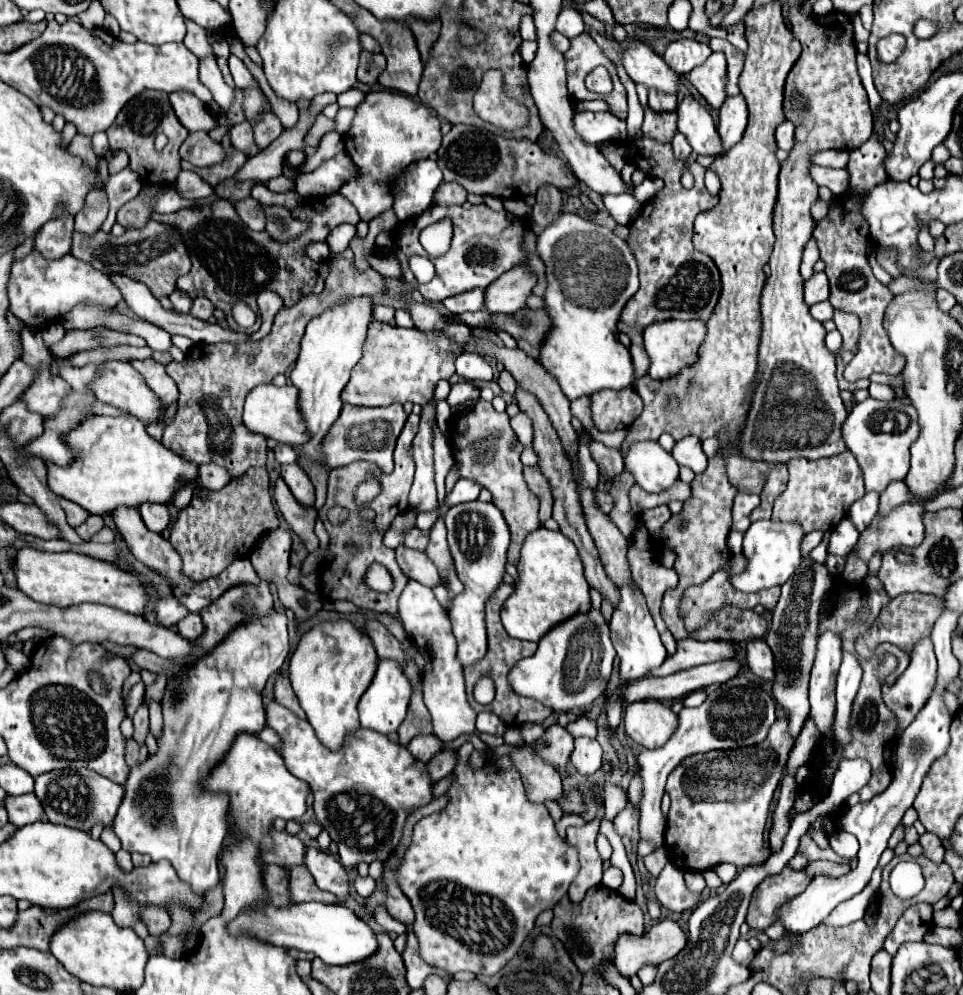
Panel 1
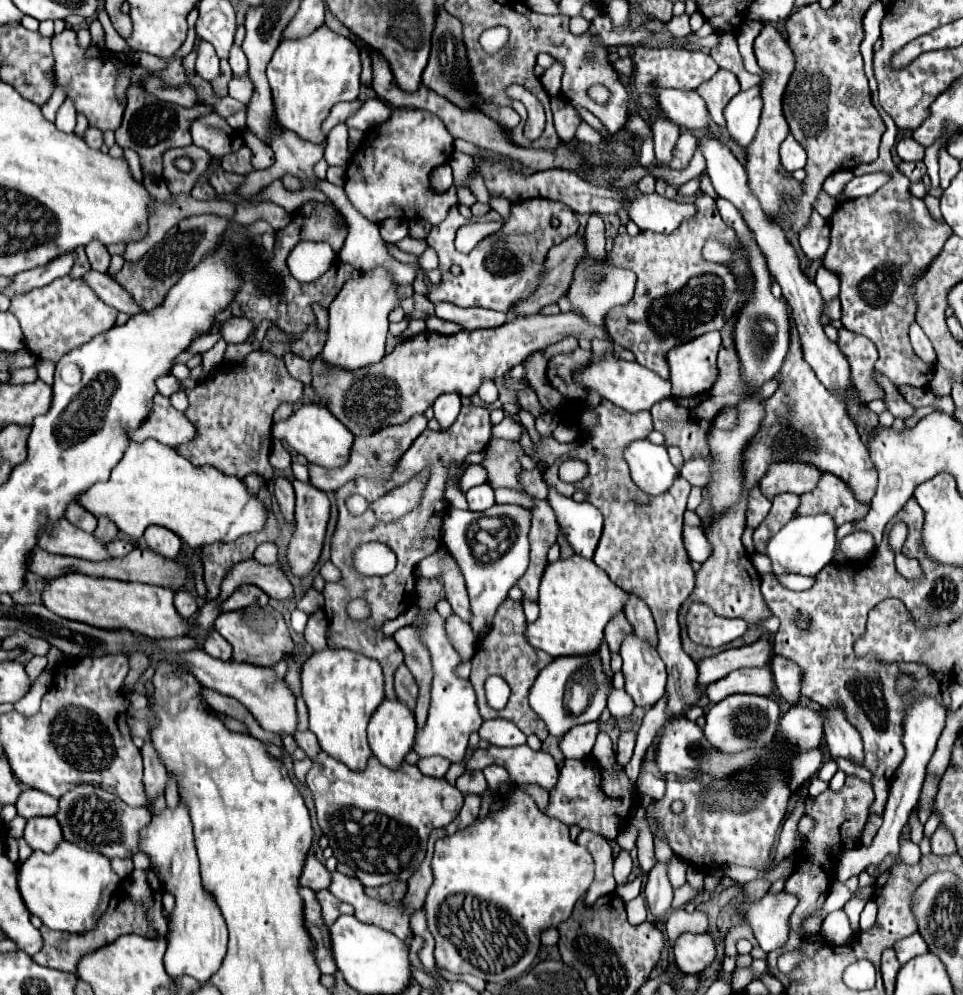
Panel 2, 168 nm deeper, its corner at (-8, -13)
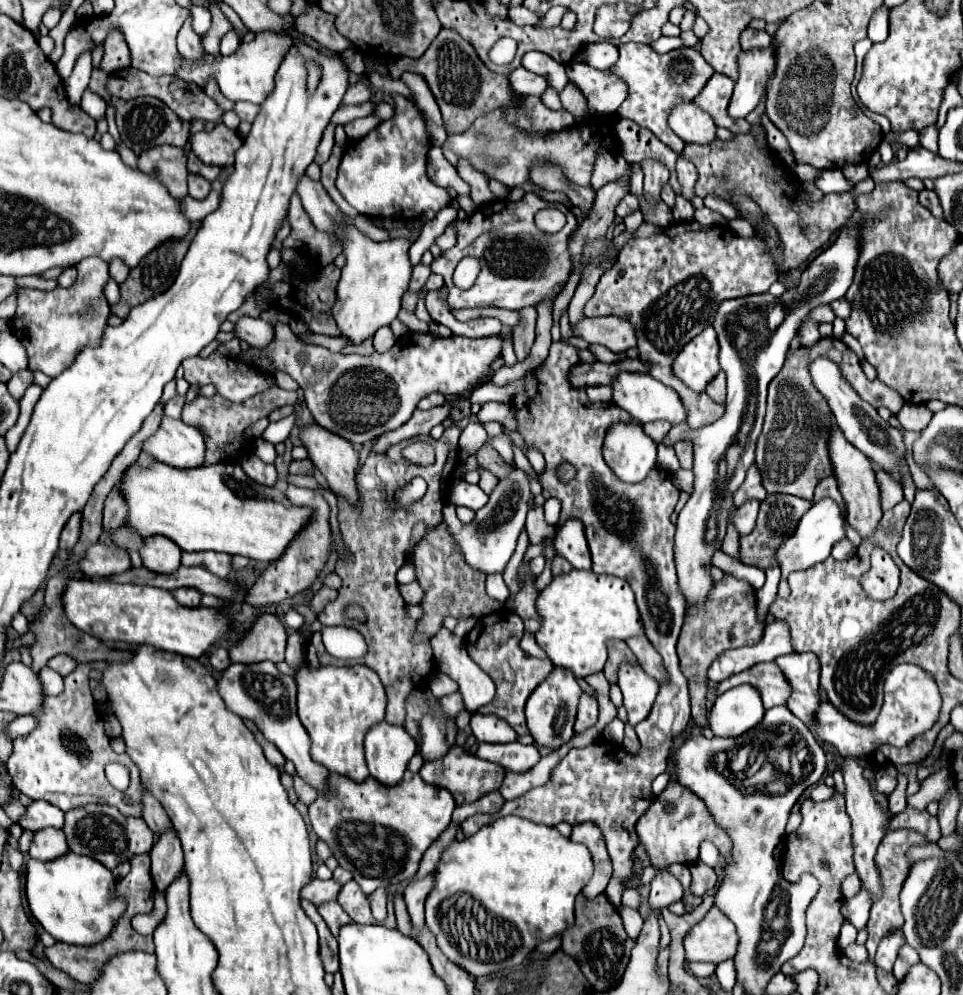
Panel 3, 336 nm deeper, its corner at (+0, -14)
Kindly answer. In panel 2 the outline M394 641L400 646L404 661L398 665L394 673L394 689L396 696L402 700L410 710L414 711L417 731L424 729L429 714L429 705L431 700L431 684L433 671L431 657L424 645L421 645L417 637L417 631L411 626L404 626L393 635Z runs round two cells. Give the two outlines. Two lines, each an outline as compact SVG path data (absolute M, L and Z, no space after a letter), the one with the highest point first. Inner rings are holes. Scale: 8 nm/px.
M404 626L393 635L394 641L400 646L404 661L419 688L414 708L417 731L424 729L429 714L431 700L431 684L433 671L431 657L417 637L417 631L411 626Z
M400 663L394 673L394 689L396 696L413 711L419 688L412 677L412 673L404 663Z

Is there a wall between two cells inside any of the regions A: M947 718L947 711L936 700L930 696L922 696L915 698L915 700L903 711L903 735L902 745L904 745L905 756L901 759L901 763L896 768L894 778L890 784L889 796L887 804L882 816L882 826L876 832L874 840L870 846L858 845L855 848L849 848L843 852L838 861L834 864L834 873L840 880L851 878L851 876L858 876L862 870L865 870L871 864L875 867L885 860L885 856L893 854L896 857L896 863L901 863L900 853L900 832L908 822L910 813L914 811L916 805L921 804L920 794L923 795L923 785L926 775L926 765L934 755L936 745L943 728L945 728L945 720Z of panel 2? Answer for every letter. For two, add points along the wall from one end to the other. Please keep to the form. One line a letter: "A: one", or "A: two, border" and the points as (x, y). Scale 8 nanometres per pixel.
A: one

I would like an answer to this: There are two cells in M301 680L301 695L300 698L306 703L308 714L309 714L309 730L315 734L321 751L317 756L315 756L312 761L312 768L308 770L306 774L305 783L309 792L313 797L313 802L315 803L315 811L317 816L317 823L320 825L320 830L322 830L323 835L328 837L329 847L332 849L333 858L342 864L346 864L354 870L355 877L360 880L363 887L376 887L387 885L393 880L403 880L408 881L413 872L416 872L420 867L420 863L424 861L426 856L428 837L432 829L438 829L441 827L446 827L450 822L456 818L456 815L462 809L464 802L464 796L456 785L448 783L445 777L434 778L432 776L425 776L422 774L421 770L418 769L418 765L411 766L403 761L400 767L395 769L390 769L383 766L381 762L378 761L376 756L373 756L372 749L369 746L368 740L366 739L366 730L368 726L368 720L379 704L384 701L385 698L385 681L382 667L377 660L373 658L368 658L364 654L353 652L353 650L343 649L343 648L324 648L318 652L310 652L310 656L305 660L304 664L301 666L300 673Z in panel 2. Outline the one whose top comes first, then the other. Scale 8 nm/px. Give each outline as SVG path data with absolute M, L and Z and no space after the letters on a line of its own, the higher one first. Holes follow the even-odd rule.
M343 648L310 652L301 666L301 695L309 714L309 730L315 734L321 751L343 762L353 771L364 771L373 755L366 739L368 720L385 698L385 681L377 660Z
M320 751L317 756L315 756L312 761L312 768L308 770L306 774L305 783L307 788L309 788L309 792L313 797L313 802L315 803L315 811L317 816L317 823L320 825L320 830L322 830L323 835L328 837L329 847L332 849L333 858L336 861L342 864L346 864L354 870L355 877L360 880L363 887L376 887L387 885L389 882L393 880L403 880L408 881L410 876L412 876L413 872L416 872L420 867L420 863L424 861L424 857L426 856L428 837L432 829L438 829L441 827L446 827L450 822L456 818L456 815L462 809L462 805L464 802L464 796L456 785L448 783L445 777L443 778L434 778L432 776L425 776L422 774L421 770L418 769L418 765L411 766L410 764L406 764L403 761L403 764L400 764L400 767L395 769L390 769L386 766L383 766L381 762L378 761L376 756L370 755L370 759L368 759L368 763L365 767L364 771L353 771L345 766L343 762L339 762L335 758L331 758L327 752Z

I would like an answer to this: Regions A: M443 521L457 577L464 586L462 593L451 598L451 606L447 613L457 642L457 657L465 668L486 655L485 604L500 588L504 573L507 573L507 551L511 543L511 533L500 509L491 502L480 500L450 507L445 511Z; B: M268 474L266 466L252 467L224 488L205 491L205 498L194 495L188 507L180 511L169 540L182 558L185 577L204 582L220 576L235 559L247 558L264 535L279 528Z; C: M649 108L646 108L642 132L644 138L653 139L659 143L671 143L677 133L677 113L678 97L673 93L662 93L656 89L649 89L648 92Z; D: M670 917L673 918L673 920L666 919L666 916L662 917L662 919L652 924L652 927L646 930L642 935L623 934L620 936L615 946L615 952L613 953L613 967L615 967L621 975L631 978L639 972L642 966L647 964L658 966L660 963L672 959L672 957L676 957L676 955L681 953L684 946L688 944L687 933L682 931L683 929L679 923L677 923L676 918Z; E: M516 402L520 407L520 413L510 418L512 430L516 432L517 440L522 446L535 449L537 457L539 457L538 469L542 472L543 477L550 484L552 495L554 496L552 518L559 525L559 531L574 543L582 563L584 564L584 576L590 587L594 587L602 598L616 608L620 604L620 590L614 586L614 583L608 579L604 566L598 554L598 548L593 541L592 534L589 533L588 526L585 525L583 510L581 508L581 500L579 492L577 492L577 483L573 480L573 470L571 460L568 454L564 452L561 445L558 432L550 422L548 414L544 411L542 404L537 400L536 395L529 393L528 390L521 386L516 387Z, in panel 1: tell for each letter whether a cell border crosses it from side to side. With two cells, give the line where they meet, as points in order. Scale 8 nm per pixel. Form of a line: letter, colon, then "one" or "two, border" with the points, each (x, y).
A: one
B: one
C: two, border (649, 108), (654, 112), (674, 111)
D: one
E: two, border (521, 412), (532, 422), (533, 447)

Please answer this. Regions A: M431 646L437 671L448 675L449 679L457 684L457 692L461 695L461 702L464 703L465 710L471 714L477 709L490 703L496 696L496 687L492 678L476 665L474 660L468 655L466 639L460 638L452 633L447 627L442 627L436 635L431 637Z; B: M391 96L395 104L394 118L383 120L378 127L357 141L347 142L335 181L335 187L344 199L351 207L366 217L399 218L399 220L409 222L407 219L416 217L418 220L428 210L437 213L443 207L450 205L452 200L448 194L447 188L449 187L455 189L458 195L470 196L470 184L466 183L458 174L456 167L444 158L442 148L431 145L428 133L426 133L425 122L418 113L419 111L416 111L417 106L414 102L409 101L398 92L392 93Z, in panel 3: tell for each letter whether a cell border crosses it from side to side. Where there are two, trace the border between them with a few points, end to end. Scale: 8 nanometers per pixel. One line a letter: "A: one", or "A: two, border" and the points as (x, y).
A: one
B: two, border (433, 146), (426, 153), (426, 173), (435, 184), (446, 188)

